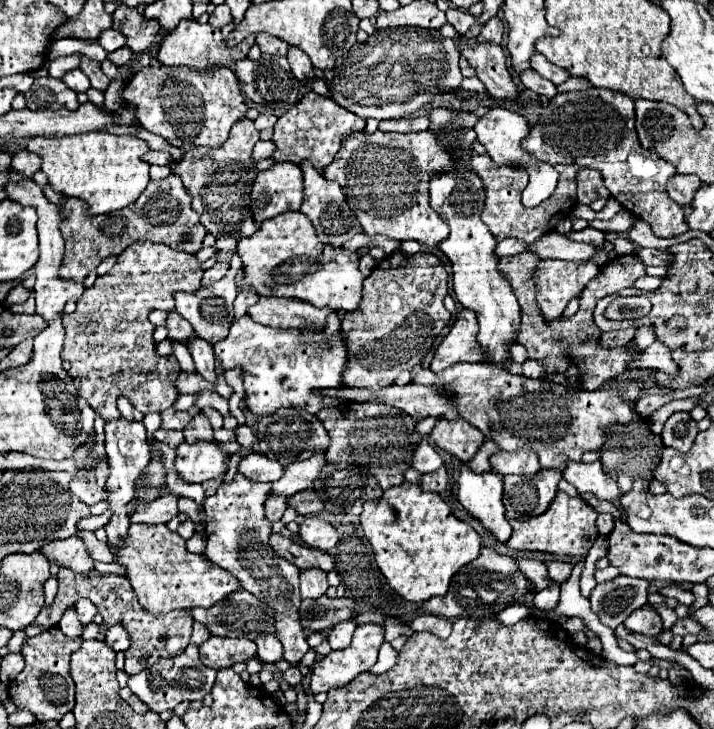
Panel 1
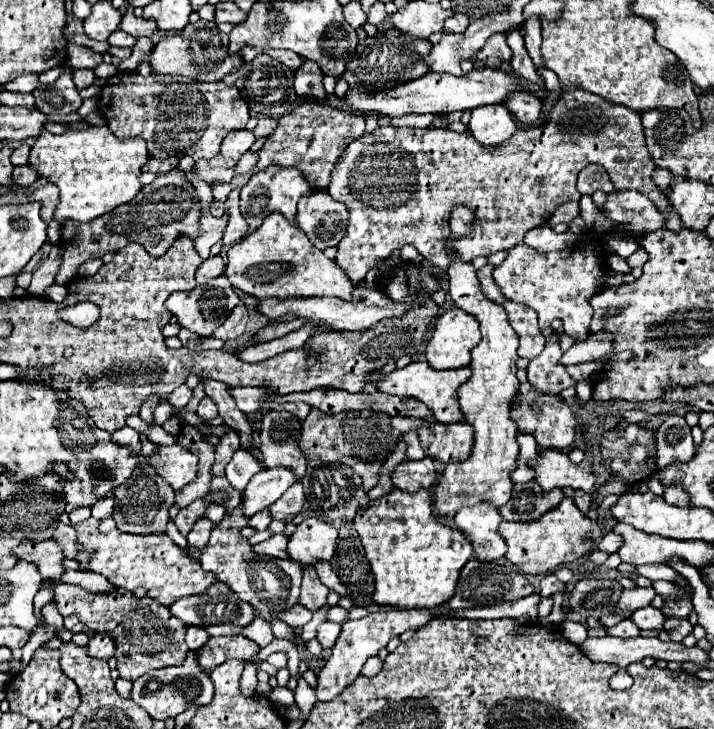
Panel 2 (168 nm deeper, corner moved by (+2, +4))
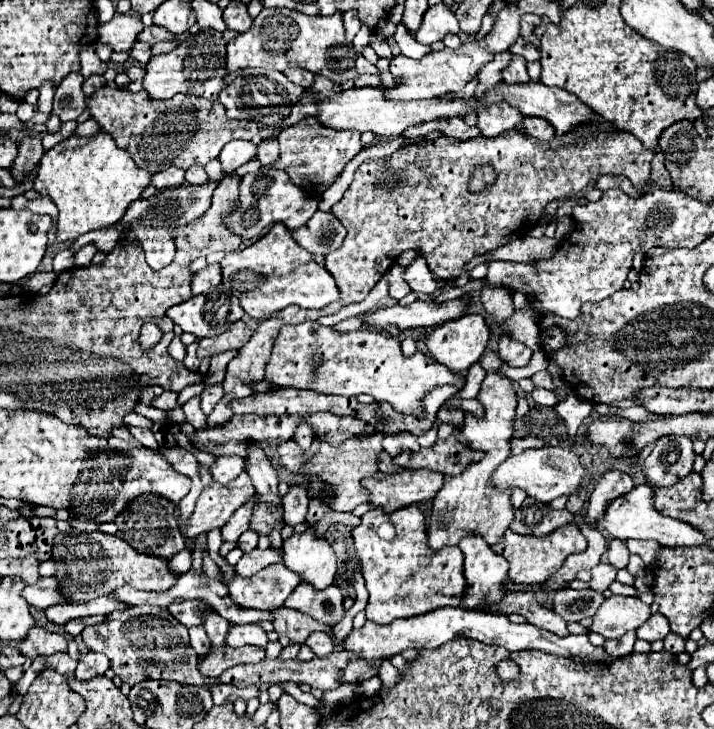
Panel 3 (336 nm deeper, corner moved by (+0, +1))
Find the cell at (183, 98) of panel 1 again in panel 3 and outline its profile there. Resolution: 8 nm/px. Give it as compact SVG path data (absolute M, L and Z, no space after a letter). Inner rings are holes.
M104 85L98 89L90 99L88 99L88 109L92 119L98 121L100 129L110 133L116 141L118 147L130 151L132 159L142 167L148 169L150 173L164 171L172 165L180 169L188 169L192 165L206 165L208 161L216 159L222 151L222 147L228 141L234 139L252 139L258 133L258 123L256 121L240 121L240 119L228 119L226 109L220 101L210 101L204 97L190 97L190 95L178 95L172 99L152 99L144 89L138 93L132 93L126 87L108 87Z

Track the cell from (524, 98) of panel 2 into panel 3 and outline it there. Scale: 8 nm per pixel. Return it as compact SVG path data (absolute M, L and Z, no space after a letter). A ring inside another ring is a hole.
M524 117L522 123L524 123L526 135L536 137L536 139L544 139L544 141L552 141L554 127L546 119L540 119L540 117Z

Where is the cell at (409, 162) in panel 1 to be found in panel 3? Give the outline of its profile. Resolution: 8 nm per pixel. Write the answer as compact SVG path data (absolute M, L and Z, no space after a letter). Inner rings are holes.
M512 129L506 135L498 135L494 139L488 137L474 137L468 141L458 141L452 137L440 137L436 141L422 141L414 145L400 147L396 153L384 159L372 159L370 163L364 161L354 175L354 181L346 195L332 207L332 213L342 221L348 235L340 249L326 255L326 269L334 275L336 285L342 293L340 301L326 305L320 309L322 315L330 315L340 311L350 303L360 303L366 299L370 289L382 279L382 275L392 267L396 257L402 251L416 249L428 263L428 269L438 279L458 277L466 263L474 255L482 255L486 251L498 249L514 239L526 237L542 219L544 209L550 201L570 195L580 195L588 183L596 181L604 173L624 175L632 181L632 185L640 191L648 191L650 179L650 161L654 159L656 151L648 149L638 137L628 131L612 129L596 129L588 139L580 143L560 147L560 149L544 149L534 143L528 135ZM490 165L496 171L496 181L486 185L480 193L472 193L468 181L476 167Z

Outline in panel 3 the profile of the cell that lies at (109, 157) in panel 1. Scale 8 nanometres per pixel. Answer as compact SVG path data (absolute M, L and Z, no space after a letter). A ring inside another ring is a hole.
M100 131L92 137L72 135L46 151L34 179L34 189L40 195L44 195L46 189L60 211L58 241L74 241L88 231L114 225L148 183L150 173L140 169L128 151L116 147L114 139Z

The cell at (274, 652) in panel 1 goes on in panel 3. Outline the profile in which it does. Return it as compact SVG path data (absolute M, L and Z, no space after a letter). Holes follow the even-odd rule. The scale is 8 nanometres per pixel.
M252 623L252 625L232 625L226 637L226 645L230 647L244 647L244 645L256 645L266 647L268 645L268 633Z

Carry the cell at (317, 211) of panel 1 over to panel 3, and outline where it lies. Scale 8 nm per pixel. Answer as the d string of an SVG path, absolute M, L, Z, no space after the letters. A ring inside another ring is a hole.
M318 211L304 227L296 229L292 235L298 241L298 245L302 245L312 255L318 253L328 255L342 245L346 237L346 229L340 223L340 219L336 219L332 213Z

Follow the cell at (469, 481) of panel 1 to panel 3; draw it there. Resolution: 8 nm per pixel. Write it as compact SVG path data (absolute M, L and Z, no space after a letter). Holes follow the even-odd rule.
M476 533L466 535L458 547L464 553L464 577L468 581L468 591L466 591L466 599L462 601L462 607L466 609L482 609L482 603L498 603L498 599L502 597L504 591L504 577L508 573L508 563L502 555L494 553L494 549Z

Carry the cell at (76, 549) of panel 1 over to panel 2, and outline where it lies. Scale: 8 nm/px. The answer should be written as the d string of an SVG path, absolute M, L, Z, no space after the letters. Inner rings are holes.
M42 540L42 542L22 542L20 546L16 546L12 550L12 554L18 560L36 564L38 572L42 574L42 578L58 578L64 572L62 566L62 548L58 542L54 540Z

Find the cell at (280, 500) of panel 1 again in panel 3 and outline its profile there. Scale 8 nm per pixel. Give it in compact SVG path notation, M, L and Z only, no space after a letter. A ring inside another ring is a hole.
M248 529L248 531L244 531L244 535L238 539L238 547L244 551L244 553L250 553L256 545L258 545L258 533L256 531L252 531L252 529Z

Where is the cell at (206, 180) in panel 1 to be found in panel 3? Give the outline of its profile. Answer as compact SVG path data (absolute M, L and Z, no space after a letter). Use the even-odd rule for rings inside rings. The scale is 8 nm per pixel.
M230 141L220 153L220 163L224 173L234 173L240 165L256 157L256 145L252 141Z

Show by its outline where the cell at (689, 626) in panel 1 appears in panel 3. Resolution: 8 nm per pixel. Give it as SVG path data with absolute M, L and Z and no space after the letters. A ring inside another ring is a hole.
M668 633L666 635L666 639L664 639L664 649L668 651L668 653L672 653L672 655L678 655L678 653L682 653L684 651L684 637L680 639L676 633Z

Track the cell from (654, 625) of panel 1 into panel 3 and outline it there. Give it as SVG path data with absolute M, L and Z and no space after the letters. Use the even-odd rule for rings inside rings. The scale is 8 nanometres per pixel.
M659 612L652 614L644 625L640 625L640 627L636 629L638 639L650 641L650 643L656 641L656 639L664 639L668 633L670 633L668 619Z

